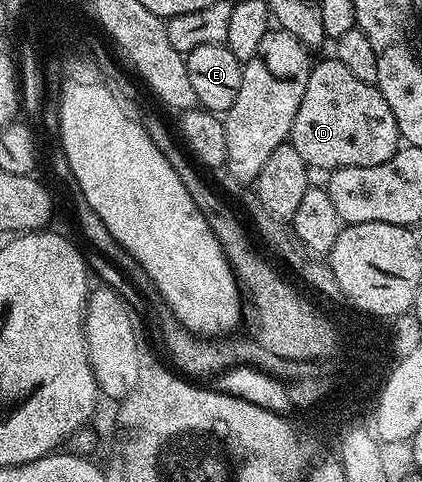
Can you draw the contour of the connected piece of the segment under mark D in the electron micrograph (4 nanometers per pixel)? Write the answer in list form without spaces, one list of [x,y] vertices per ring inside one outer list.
[[[329,58],[319,63],[317,60],[310,68],[304,101],[296,109],[288,142],[304,157],[307,167],[319,167],[323,173],[388,161],[400,146],[396,117],[388,109],[388,101],[384,101],[375,84],[360,81],[345,65],[340,65],[338,58]]]

